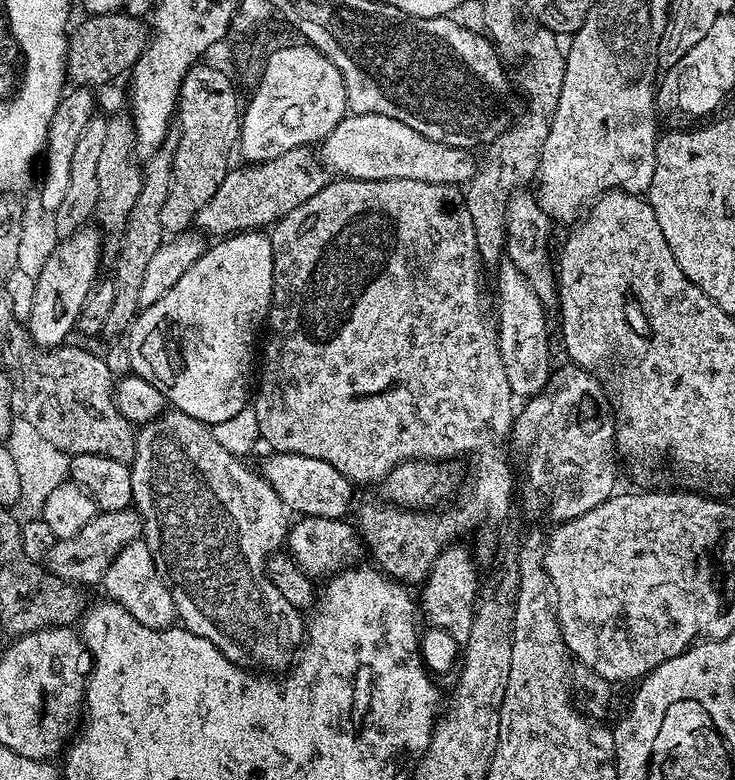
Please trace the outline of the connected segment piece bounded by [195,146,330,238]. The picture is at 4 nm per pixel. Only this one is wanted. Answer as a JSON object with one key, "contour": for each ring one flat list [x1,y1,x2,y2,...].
{"contour":[[305,146,287,150,286,154,278,154,278,158,270,158,261,164,248,162,243,165,245,168,233,167,226,174,226,178,222,178,222,186,214,190,214,198,210,198,210,202,206,202,206,206,198,210,195,227,209,237,227,238,238,232,267,229,286,214,290,214,290,210,298,210,298,206,306,202,306,198,314,198,318,190,330,183,329,173,321,167,315,155,312,157,312,151,311,147]]}

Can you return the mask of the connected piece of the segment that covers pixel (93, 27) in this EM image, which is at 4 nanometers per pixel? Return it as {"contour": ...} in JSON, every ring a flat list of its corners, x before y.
{"contour":[[124,10,89,15,85,19,77,28,75,25,71,29,68,37,67,79,76,86,97,86,123,72,124,75,131,73,132,67,148,47,150,32,145,21,138,16,129,16]]}

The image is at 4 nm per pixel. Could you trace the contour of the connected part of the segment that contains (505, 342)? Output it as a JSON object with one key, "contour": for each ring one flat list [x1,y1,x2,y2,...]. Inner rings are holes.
{"contour":[[510,262,499,265,500,281,496,284,494,312,498,317,498,335,502,366,506,366,506,382,510,382,513,397,534,398,549,387,553,379,552,348,548,345,548,324,544,318,545,301,533,290,530,282]]}

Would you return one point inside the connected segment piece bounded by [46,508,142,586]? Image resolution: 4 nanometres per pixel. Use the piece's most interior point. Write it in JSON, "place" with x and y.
{"place":[82,559]}

